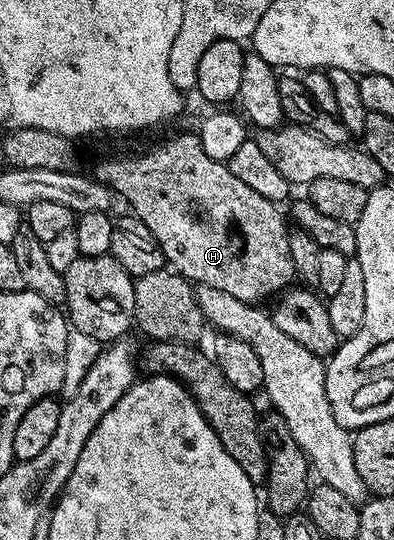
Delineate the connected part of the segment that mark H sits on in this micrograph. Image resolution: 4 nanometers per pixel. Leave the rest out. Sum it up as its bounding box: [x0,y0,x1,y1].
[93,134,297,305]

